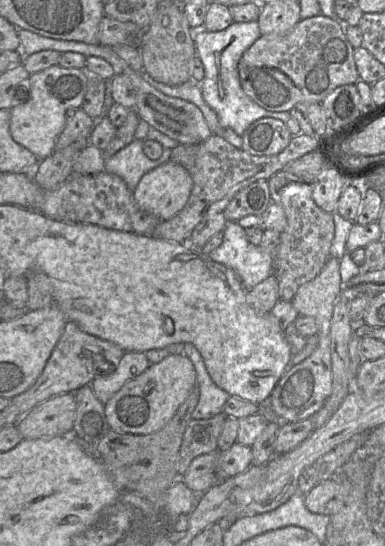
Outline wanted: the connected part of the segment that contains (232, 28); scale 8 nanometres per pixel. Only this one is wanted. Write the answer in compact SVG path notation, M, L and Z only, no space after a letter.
M258 21L235 22L226 29L210 32L204 28L195 31L194 42L196 54L204 66L204 78L200 88L204 101L216 112L220 126L223 129L232 129L239 136L243 136L246 129L261 118L275 118L286 123L290 112L273 112L266 110L250 99L243 91L239 74L238 63L243 53L261 36Z

